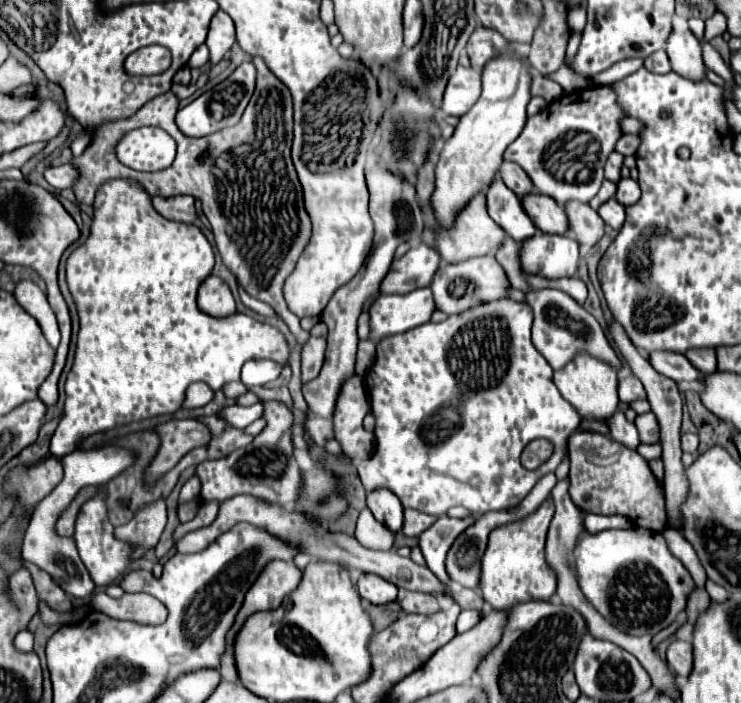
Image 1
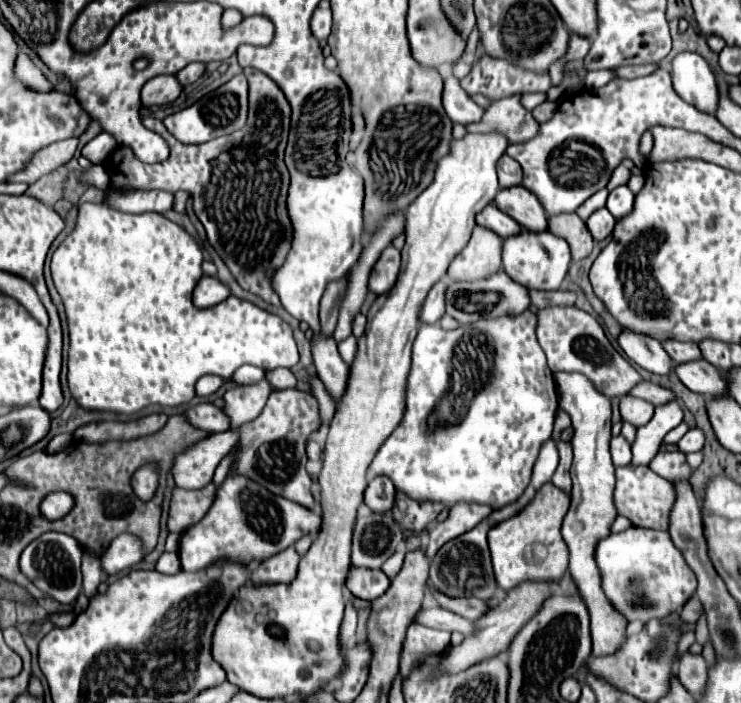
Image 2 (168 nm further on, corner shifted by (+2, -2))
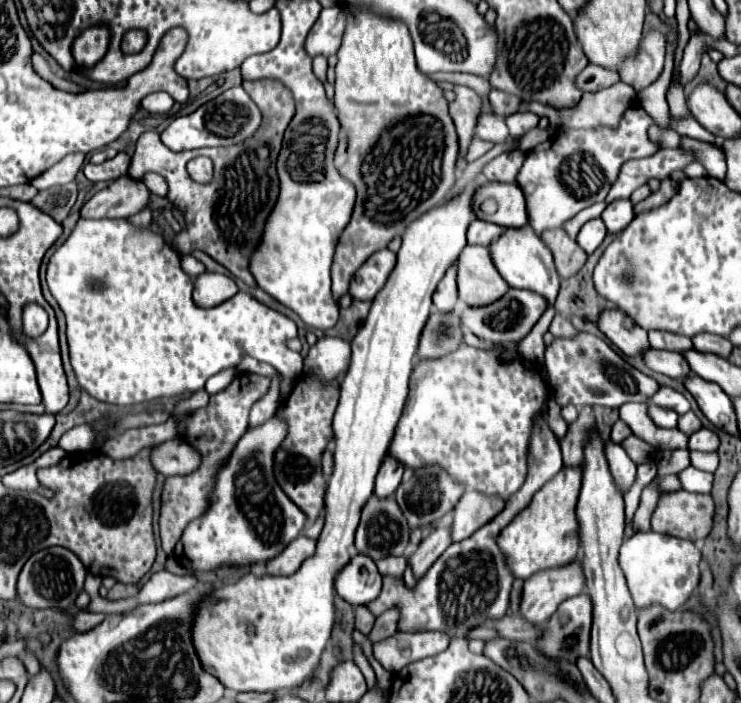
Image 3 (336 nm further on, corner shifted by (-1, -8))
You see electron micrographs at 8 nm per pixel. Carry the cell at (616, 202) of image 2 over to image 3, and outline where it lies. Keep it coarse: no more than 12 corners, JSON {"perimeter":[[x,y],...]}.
{"perimeter":[[609,203],[601,213],[609,233],[623,231],[633,217],[633,203]]}

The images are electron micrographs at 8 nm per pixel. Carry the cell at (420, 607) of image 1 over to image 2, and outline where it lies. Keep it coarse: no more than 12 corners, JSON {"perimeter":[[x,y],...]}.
{"perimeter":[[424,607],[416,621],[426,627],[470,633],[472,623],[442,607]]}

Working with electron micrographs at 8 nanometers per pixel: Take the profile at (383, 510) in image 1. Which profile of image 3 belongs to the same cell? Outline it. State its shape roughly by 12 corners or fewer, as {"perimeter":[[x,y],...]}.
{"perimeter":[[385,455],[375,481],[375,495],[389,497],[401,483],[405,467]]}

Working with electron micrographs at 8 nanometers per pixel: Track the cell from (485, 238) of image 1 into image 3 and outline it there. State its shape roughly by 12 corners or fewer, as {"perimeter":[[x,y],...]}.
{"perimeter":[[487,247],[457,259],[459,299],[491,305],[509,291]]}

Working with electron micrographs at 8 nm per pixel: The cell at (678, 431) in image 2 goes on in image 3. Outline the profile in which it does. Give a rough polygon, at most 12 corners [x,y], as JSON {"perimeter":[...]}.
{"perimeter":[[693,411],[679,417],[677,427],[691,435],[701,427]]}

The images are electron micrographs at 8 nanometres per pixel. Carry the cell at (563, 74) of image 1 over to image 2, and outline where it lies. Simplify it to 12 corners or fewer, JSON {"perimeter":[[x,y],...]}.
{"perimeter":[[484,53],[462,79],[472,95],[548,91],[548,73]]}

